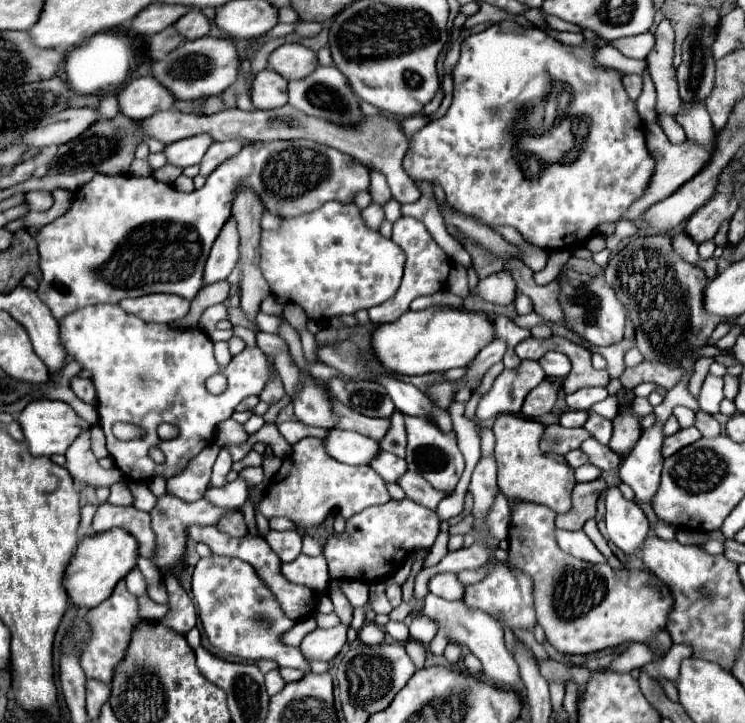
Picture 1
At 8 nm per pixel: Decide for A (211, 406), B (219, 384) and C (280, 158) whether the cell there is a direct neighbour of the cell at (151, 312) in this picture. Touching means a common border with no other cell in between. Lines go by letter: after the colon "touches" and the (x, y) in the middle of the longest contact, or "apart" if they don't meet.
A: touches (142, 318)
B: apart
C: touches (157, 292)

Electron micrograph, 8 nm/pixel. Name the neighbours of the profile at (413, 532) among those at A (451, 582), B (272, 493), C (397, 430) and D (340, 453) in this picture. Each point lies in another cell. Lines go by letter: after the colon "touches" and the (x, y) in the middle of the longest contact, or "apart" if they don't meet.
A: apart
B: touches (368, 506)
C: apart
D: apart

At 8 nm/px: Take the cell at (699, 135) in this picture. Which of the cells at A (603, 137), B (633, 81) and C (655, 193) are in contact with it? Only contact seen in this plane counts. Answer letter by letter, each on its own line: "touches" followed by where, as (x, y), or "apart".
A: apart
B: apart
C: touches (699, 142)

